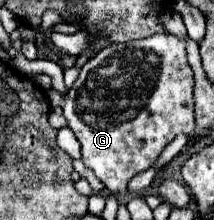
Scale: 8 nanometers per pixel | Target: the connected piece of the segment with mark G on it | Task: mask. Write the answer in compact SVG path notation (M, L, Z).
M154 33L146 39L112 43L96 53L80 71L76 83L66 93L64 117L82 145L82 163L108 187L108 191L126 191L128 181L150 169L164 147L178 135L190 135L194 123L194 77L186 59L186 41L170 33Z

